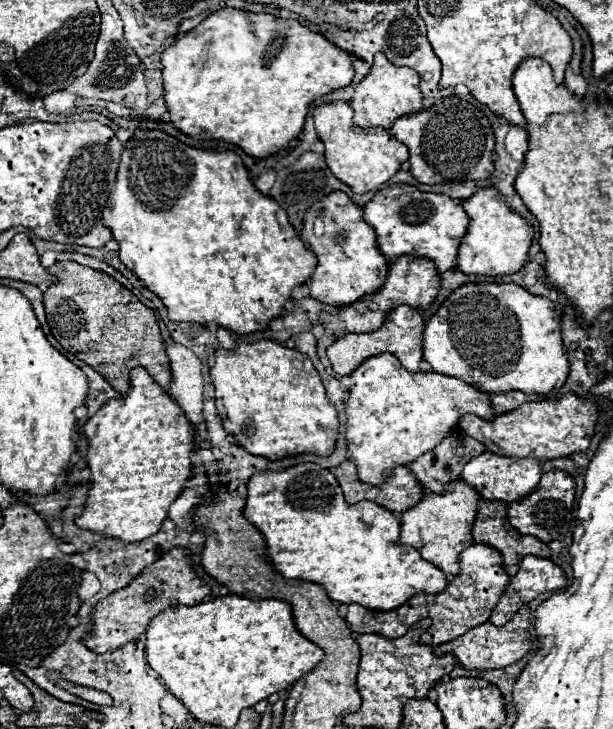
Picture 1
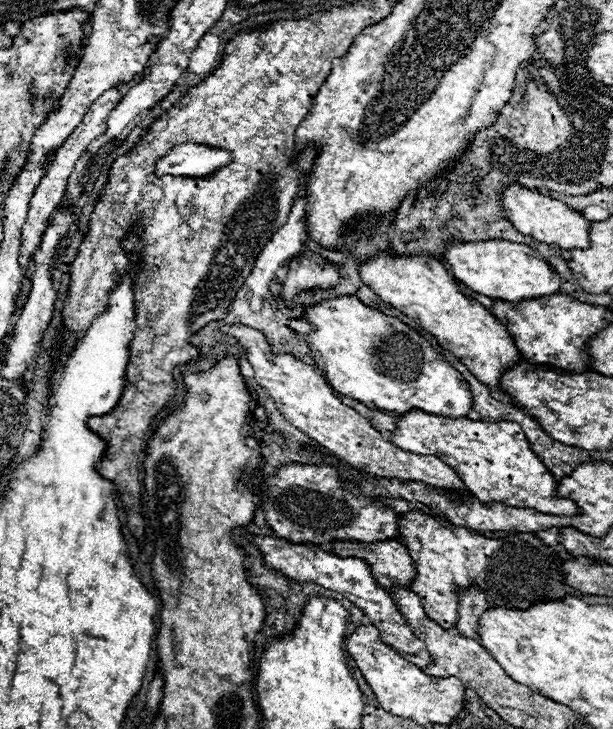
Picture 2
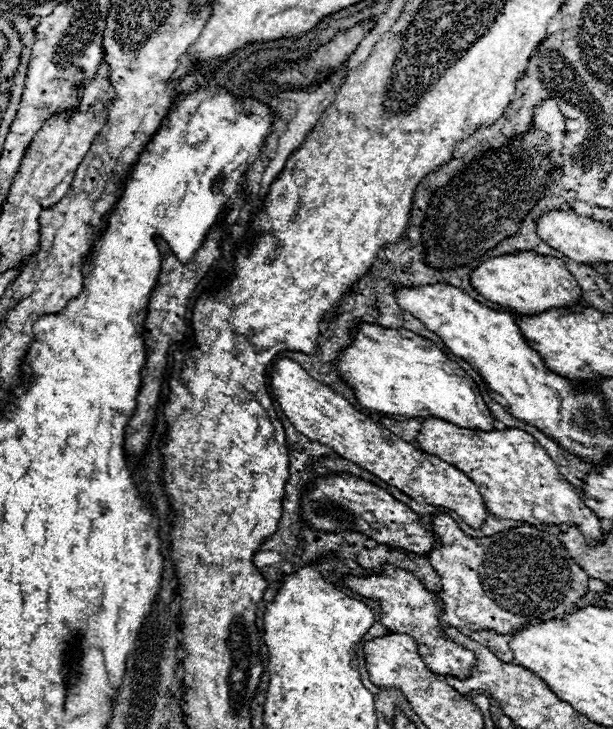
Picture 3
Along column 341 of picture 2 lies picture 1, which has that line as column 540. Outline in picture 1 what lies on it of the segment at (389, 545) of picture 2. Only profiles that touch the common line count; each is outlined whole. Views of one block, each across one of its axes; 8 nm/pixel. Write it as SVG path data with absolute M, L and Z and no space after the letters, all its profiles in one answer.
M480 496L480 502L478 502L478 512L476 512L476 518L472 522L472 538L476 544L488 544L492 548L496 548L500 554L502 554L502 564L504 564L504 570L514 576L514 572L518 572L518 562L528 556L528 554L534 554L534 556L540 556L540 558L548 558L550 556L550 548L540 542L538 538L532 538L532 536L520 536L520 532L516 532L508 518L506 518L506 510L508 510L508 504L506 502L494 502L494 500L484 500Z

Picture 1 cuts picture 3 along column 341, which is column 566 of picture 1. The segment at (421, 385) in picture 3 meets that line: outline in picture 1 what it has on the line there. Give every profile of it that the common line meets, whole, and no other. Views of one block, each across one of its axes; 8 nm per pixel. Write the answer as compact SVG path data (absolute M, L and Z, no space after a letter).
M462 284L456 288L426 322L422 332L424 360L432 364L438 374L460 378L482 392L510 392L520 390L524 394L548 394L560 388L568 376L568 354L560 338L560 320L556 318L554 304L542 296L534 296L518 284Z

